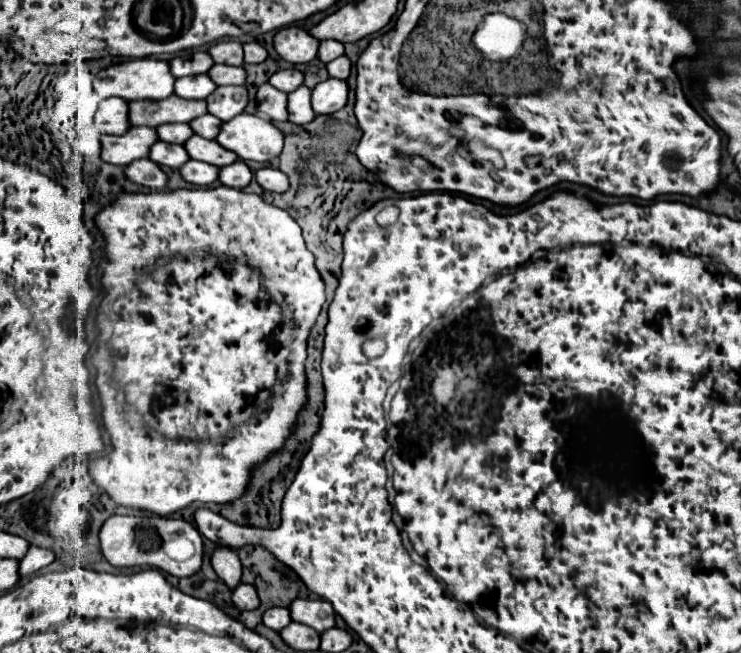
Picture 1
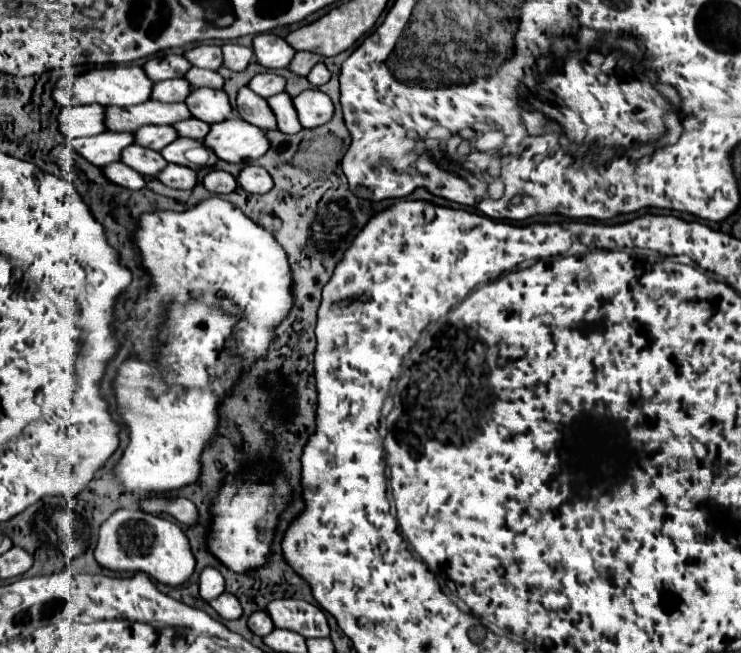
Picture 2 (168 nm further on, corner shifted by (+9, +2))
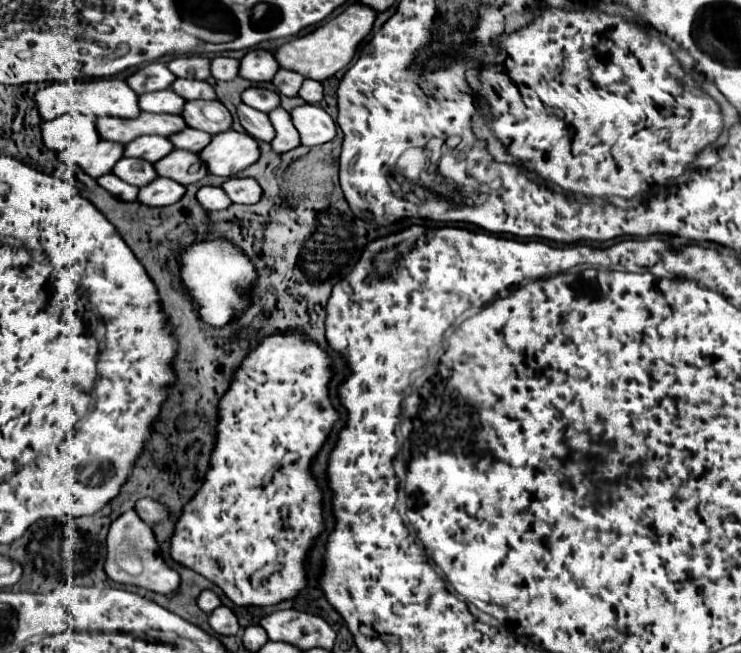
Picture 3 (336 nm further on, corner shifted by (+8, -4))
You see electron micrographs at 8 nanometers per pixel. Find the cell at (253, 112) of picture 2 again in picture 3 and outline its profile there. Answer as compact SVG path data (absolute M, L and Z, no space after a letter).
M239 104L237 106L237 116L241 126L247 130L247 134L251 134L255 140L263 140L263 142L271 142L275 132L273 126L269 124L267 114L247 106L247 104Z

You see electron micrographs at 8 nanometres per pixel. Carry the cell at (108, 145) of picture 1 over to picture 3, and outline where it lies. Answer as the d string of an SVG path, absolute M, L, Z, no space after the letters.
M99 140L87 148L67 148L57 154L57 158L67 166L79 166L87 176L99 178L111 172L119 158L123 158L123 144Z

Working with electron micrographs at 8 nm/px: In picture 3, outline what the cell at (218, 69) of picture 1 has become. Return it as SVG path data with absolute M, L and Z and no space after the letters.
M179 78L179 80L175 80L175 84L171 84L171 90L185 100L213 100L215 98L215 92L211 90L211 86L207 82Z

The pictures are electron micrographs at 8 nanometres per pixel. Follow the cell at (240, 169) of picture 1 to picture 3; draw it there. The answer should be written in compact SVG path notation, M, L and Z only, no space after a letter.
M203 186L203 188L199 188L197 202L207 212L211 212L211 210L225 210L231 204L231 200L227 198L227 194L221 188L215 188L215 186Z

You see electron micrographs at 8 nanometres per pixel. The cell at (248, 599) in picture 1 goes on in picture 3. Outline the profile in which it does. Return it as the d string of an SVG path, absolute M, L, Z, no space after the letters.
M219 606L219 608L215 608L211 612L209 626L219 636L237 636L241 632L239 622L237 622L237 616L227 606Z

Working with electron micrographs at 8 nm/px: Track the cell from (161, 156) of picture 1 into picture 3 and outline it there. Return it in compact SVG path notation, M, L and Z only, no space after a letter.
M121 158L113 166L113 174L137 188L147 186L149 182L153 182L157 178L153 164L149 164L147 160L141 160L141 158Z

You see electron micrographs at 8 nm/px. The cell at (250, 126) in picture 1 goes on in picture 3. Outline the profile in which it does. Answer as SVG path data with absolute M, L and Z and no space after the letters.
M227 130L213 136L199 156L209 174L229 178L251 166L259 158L259 148L249 134Z

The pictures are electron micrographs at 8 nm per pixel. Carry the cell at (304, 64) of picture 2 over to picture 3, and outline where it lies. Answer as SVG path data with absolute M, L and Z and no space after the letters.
M279 70L279 72L273 76L271 82L275 84L275 88L277 88L279 94L291 98L291 96L297 96L297 92L299 92L299 88L301 88L301 84L303 84L303 78L297 76L297 72Z

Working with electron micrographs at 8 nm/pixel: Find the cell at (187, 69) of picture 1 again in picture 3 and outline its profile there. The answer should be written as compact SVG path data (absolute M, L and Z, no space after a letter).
M153 62L147 64L143 68L139 68L135 74L131 74L127 78L129 88L133 88L133 92L147 94L147 92L157 92L157 90L165 90L173 84L175 76L165 68L163 62Z

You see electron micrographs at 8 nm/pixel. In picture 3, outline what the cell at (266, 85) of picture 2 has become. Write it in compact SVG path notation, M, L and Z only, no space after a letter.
M251 86L247 88L243 94L241 94L243 102L259 112L265 112L269 114L275 106L279 106L279 94L277 92L271 92L271 90L265 90L265 88L257 88L257 86Z

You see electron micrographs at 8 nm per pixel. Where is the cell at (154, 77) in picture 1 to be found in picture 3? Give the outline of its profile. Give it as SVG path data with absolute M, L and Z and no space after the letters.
M101 78L101 80L87 80L87 82L55 82L35 92L33 96L37 112L41 120L53 120L67 112L81 112L91 116L117 116L117 118L133 118L139 116L137 100L139 96L127 86L125 80L119 78Z

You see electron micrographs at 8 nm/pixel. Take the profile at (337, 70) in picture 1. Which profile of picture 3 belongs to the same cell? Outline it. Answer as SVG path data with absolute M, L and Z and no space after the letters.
M305 80L301 90L299 90L299 96L309 102L309 104L319 104L321 98L323 98L323 86L319 82L313 82L313 80Z

